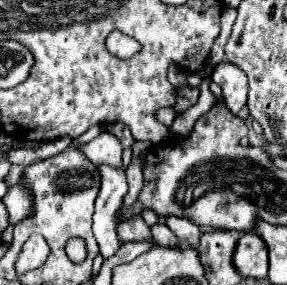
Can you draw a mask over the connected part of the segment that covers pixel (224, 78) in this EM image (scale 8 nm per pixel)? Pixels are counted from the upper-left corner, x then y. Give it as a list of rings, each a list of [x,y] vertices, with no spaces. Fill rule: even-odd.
[[[221,62],[211,74],[211,80],[221,86],[225,106],[233,114],[239,114],[239,110],[247,104],[247,76],[241,70],[237,70],[237,66]]]

